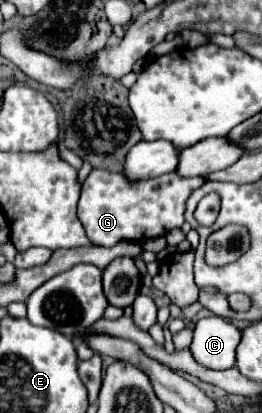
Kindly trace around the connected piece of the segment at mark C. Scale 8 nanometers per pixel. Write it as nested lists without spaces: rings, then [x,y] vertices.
[[[219,316],[197,322],[191,352],[199,364],[211,370],[227,370],[235,366],[235,348],[241,342],[241,330]]]

